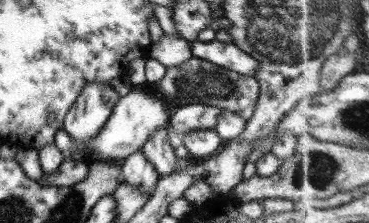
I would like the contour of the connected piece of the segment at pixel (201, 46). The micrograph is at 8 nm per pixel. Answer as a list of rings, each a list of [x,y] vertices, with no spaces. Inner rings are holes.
[[[216,39],[209,42],[195,40],[190,42],[192,57],[205,59],[221,67],[237,71],[241,75],[254,77],[258,61],[239,49],[233,42],[224,43]]]

